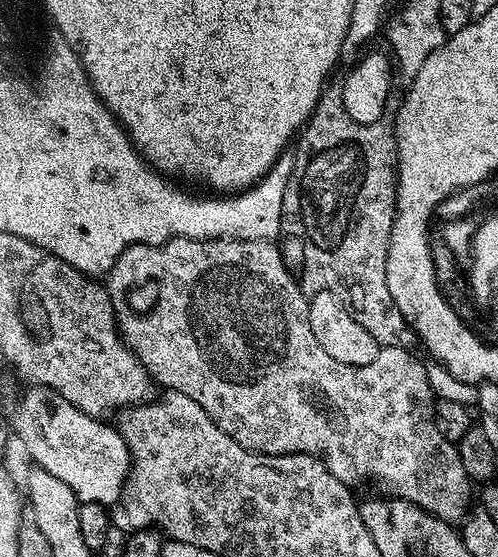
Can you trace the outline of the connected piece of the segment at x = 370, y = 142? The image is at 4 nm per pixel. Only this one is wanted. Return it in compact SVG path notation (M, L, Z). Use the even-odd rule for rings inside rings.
M341 78L327 82L318 106L310 115L304 130L297 136L293 148L294 168L288 187L302 187L304 217L308 223L308 235L316 247L305 248L306 272L300 275L300 283L307 292L331 291L350 308L368 333L378 342L379 348L395 347L411 350L419 342L418 335L410 328L404 313L396 305L392 293L388 293L388 249L390 234L394 228L394 215L398 211L398 137L394 124L381 121L374 124L357 124L348 117L342 104Z

